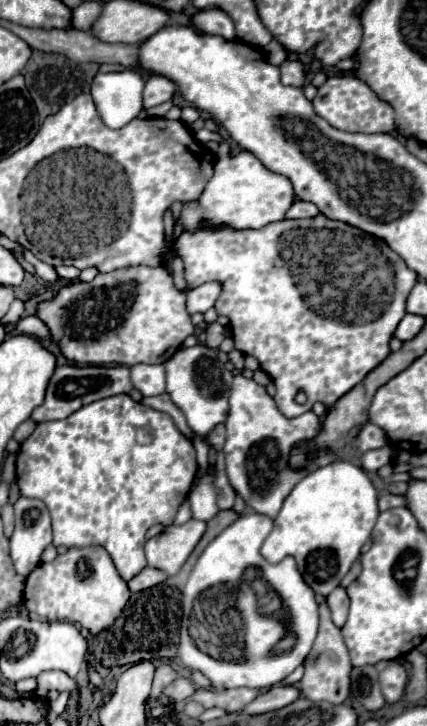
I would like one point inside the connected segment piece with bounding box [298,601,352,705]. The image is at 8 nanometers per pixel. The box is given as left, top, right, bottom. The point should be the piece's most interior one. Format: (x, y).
(327, 678)

